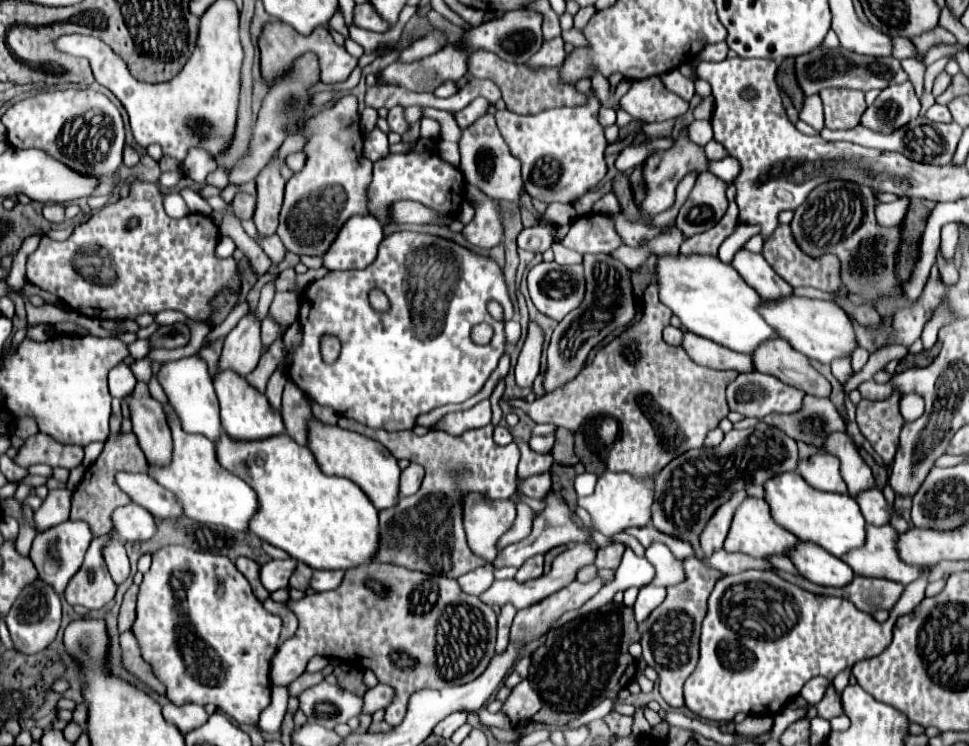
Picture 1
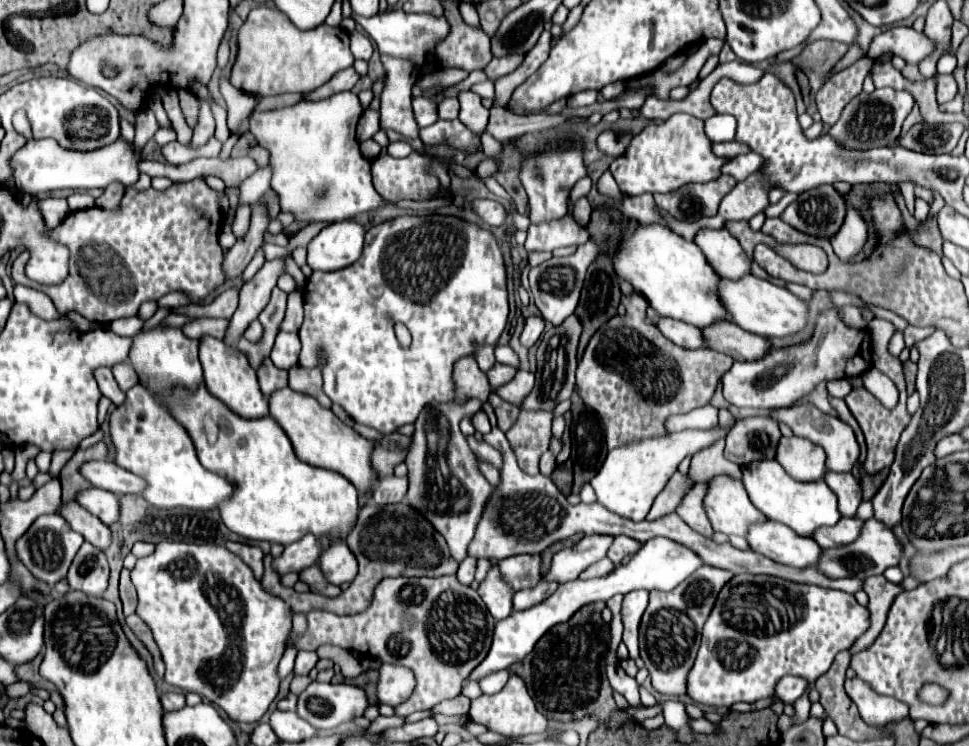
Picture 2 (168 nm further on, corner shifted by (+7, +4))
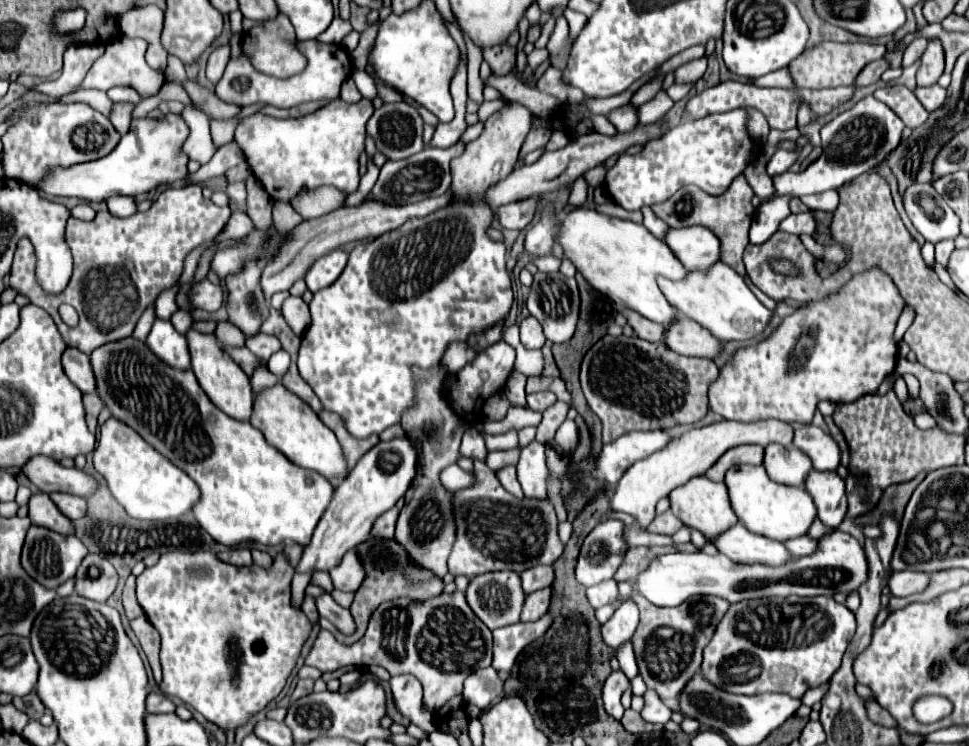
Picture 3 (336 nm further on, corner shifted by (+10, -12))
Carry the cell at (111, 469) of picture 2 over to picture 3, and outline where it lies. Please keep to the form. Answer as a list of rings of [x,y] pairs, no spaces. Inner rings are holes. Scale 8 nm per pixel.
[[[32,456],[24,466],[22,474],[42,492],[68,492],[74,496],[88,496],[96,490],[96,480],[78,468],[64,468],[60,462],[48,456]]]

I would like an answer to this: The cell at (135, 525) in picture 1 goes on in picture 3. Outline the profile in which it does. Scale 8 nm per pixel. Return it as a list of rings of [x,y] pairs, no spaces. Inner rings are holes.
[[[52,492],[50,498],[58,506],[58,510],[70,520],[74,520],[74,518],[84,514],[86,500],[80,498],[80,496],[72,496],[72,494],[64,494],[64,492]]]

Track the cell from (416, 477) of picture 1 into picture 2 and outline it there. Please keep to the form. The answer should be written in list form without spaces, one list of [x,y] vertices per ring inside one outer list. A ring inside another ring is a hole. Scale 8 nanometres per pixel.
[[[385,476],[377,488],[373,490],[373,502],[375,504],[395,504],[395,502],[401,502],[407,494],[407,488],[409,488],[409,480],[407,476]]]

